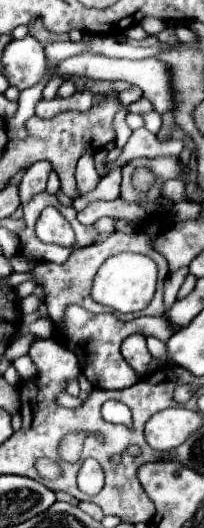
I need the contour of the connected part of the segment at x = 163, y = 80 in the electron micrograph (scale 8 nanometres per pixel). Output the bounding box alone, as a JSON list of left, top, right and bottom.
[52,52,172,114]

